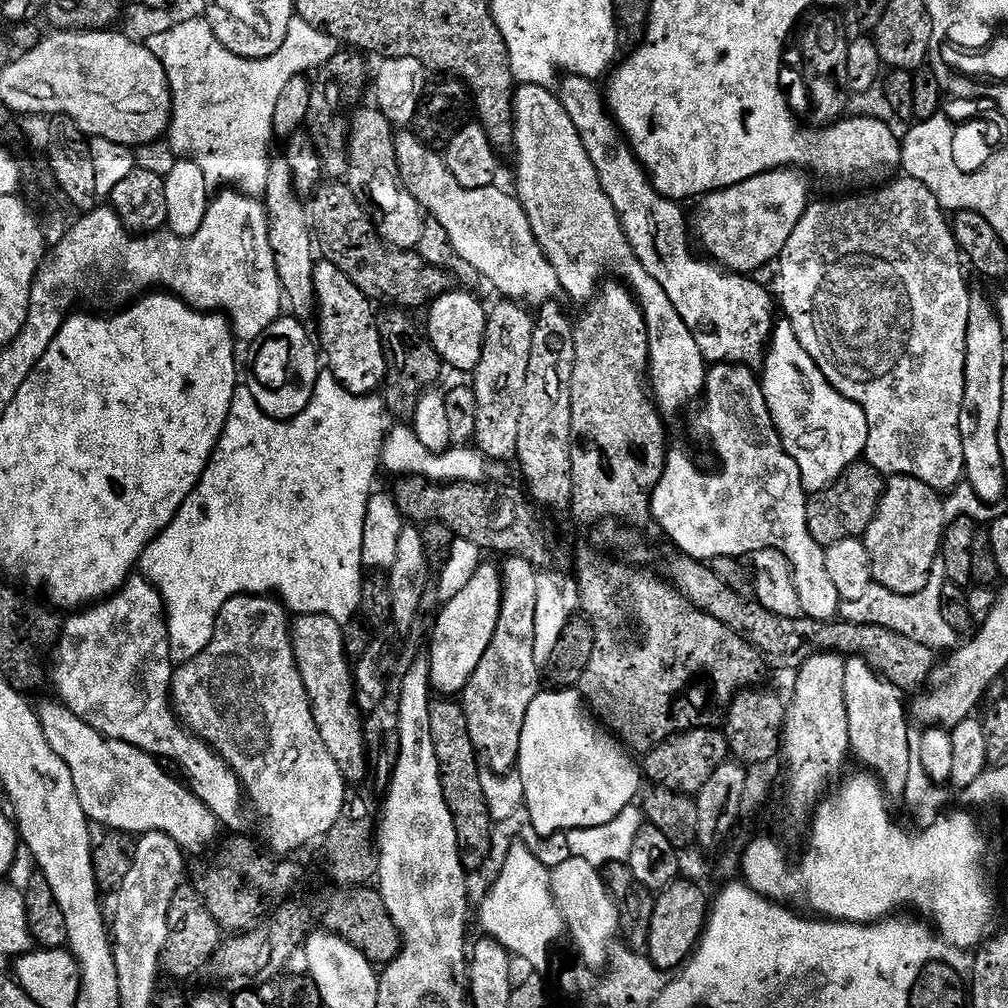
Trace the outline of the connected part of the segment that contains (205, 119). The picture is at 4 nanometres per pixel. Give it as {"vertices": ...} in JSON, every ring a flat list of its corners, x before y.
{"vertices":[[294,18,290,22,286,42,282,42,282,46,278,46,274,54,247,60,228,52,226,46,218,42,207,19,199,19,184,20,165,32,154,33,146,40,146,46,152,51,154,58,162,62,168,88,172,92,172,120,168,124,166,139,177,157,193,160,198,162,198,166,202,166,202,174,206,174,206,182,210,186,235,186,246,196,263,197,270,163,268,147,274,141,274,110,277,109,278,96,295,76,319,70,323,64,330,62,338,51,338,41,330,34,310,26,310,22]]}

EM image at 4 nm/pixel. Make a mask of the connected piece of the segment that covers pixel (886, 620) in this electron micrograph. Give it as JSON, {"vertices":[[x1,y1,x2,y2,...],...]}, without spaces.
{"vertices":[[933,574,922,591,909,596,894,594,874,582,858,598,843,601,840,616,850,624,882,626,886,630,894,630,894,634,906,634,906,638,914,638,914,642,933,650,941,650,940,648,952,650,957,647,958,637,954,630,950,630,946,618,942,618,940,596,945,587,946,581,940,574]]}

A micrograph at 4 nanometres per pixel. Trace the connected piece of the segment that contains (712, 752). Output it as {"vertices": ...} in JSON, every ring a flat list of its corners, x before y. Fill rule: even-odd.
{"vertices":[[719,727,691,728,689,732,680,732,657,744,643,757,642,772,647,779,648,776,652,779,649,781,655,787,695,794,702,790,702,786,706,786,710,774,714,774,714,770,718,770,718,766,722,766,729,756,728,739]]}

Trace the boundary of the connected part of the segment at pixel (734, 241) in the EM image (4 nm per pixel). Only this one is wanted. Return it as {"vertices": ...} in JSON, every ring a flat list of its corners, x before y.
{"vertices":[[777,170,763,172,760,176,750,178,741,184,724,188,720,192,707,193,699,201,700,213,694,216,694,228,700,231,700,240,709,257,721,268,737,274,756,274,759,268,764,268,768,263,775,261,786,246,790,234,794,234,794,226,808,209,808,184,799,176,796,170]]}

